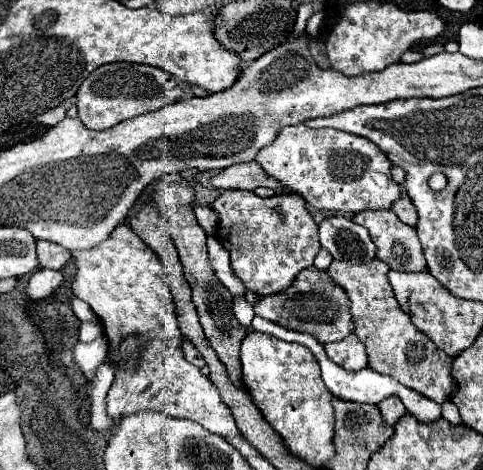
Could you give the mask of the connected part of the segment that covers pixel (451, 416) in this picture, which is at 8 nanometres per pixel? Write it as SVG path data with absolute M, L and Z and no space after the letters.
M446 401L446 403L442 403L442 417L444 417L446 421L454 423L454 425L462 423L462 419L460 419L460 415L458 415L458 411L456 411L456 405L454 405L452 401Z

